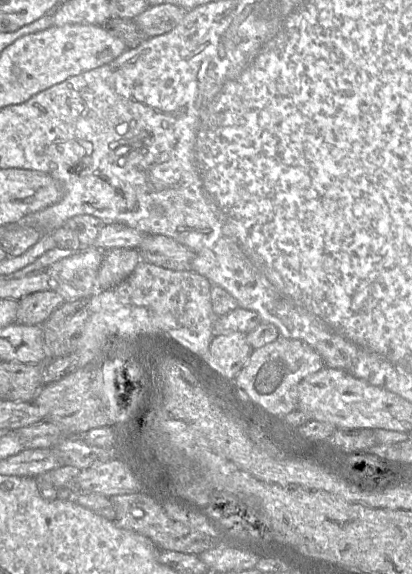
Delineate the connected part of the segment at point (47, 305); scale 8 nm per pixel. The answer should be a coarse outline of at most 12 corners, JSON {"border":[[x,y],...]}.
{"border":[[55,291],[19,300],[16,322],[41,325],[65,301]]}

